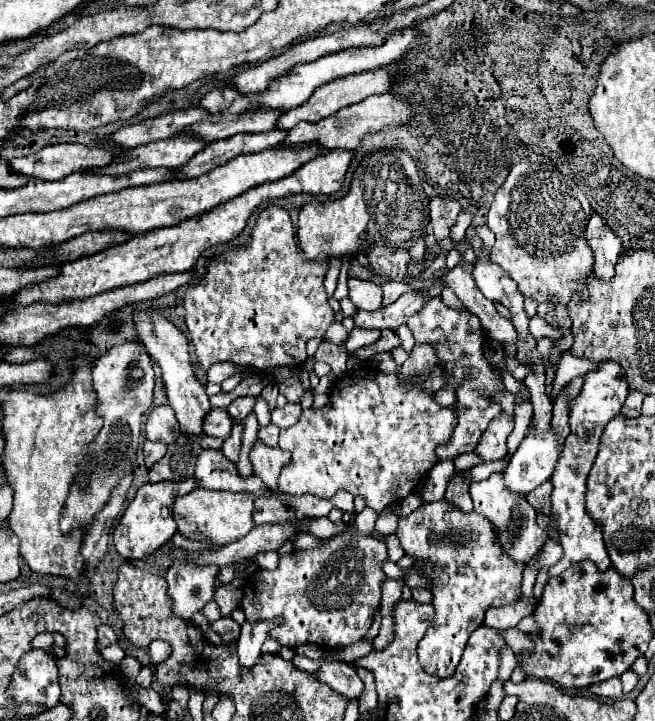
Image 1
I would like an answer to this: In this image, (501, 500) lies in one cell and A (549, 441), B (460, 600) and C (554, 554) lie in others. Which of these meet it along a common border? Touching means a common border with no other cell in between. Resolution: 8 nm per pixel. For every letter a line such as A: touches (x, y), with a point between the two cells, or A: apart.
A: touches (511, 488)
B: touches (498, 536)
C: touches (542, 546)

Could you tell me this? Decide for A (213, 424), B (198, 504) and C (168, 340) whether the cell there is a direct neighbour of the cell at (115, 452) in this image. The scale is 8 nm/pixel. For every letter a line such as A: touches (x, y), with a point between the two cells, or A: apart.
A: apart
B: apart
C: touches (146, 350)

